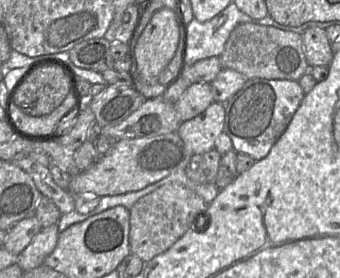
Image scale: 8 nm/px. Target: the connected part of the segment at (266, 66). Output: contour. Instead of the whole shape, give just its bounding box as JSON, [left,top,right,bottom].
[219,23,309,80]

